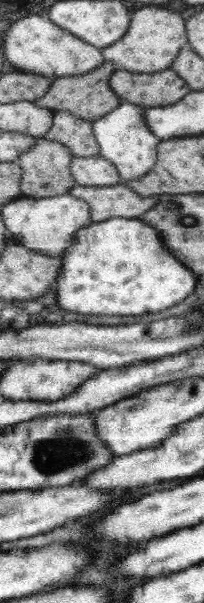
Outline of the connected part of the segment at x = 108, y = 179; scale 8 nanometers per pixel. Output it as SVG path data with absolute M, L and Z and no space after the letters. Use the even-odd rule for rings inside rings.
M100 154L87 158L74 157L70 173L76 184L81 186L111 186L120 183L116 166Z

